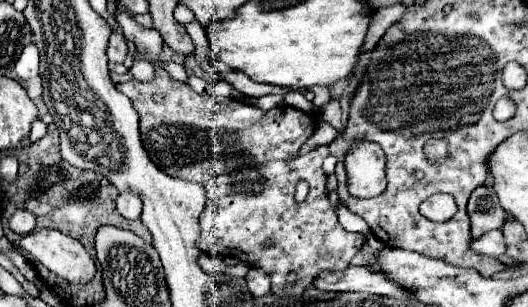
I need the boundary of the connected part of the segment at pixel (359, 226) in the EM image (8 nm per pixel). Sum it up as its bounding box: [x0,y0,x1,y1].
[337,205,371,235]

